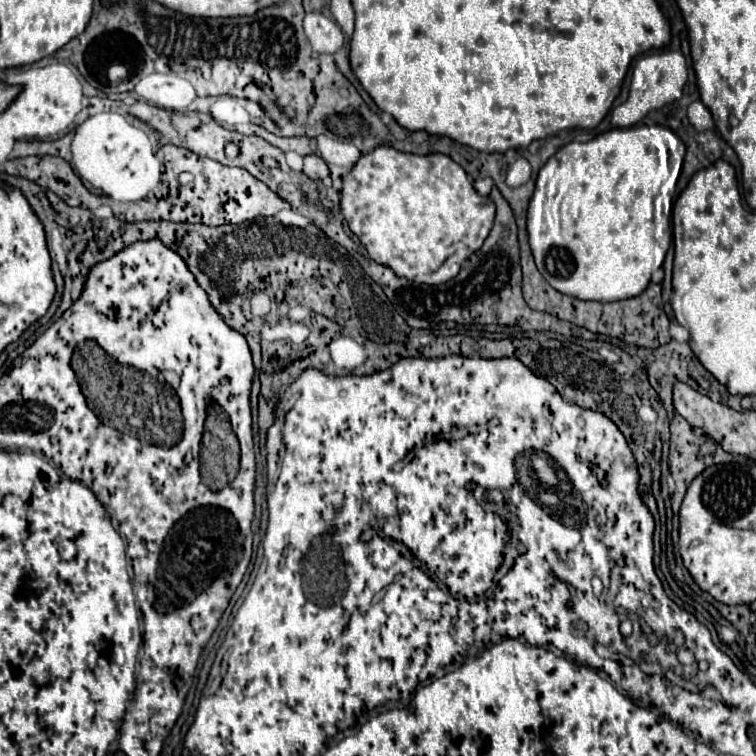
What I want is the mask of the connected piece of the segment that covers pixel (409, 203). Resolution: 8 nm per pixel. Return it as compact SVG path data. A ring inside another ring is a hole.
M378 146L372 152L362 154L358 158L358 162L354 164L354 168L344 176L344 186L340 190L339 206L340 210L342 210L342 216L346 218L346 222L350 226L350 230L366 246L366 250L368 250L368 254L370 254L372 260L376 260L378 264L390 266L398 276L404 276L404 278L408 278L412 282L418 282L418 284L442 284L442 282L450 280L450 276L456 276L458 270L460 270L460 266L462 266L462 262L482 246L482 240L488 236L488 232L492 228L492 222L494 222L494 202L490 202L490 198L480 196L474 190L472 180L468 178L468 174L464 172L464 168L460 164L456 164L450 156L446 156L446 154L426 154L426 156L406 154L406 152L398 152L392 146Z

